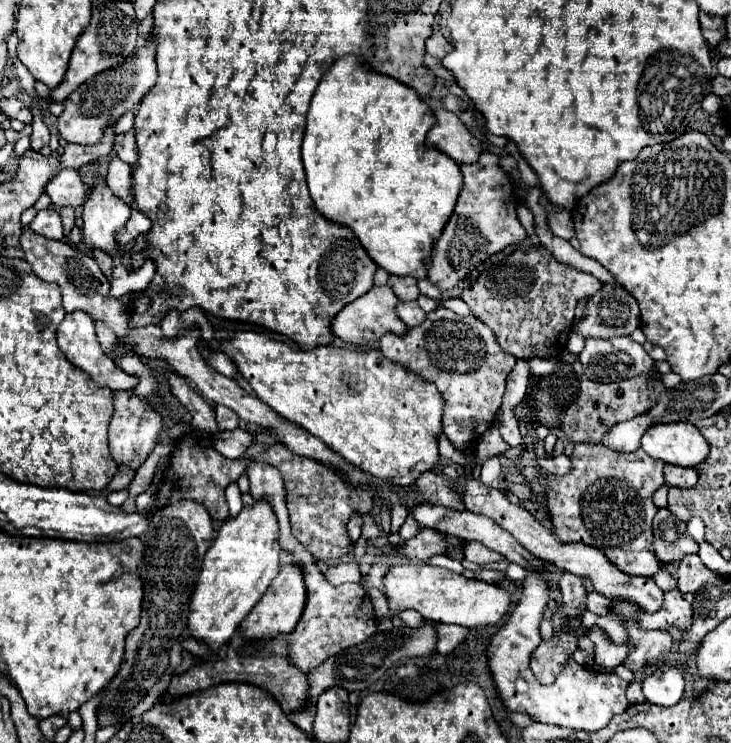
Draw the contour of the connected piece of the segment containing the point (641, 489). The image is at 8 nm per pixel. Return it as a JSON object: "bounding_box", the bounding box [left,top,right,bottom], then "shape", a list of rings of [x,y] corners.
{"bounding_box":[544,444,664,576],"shape":[[[604,444],[600,446],[574,446],[572,454],[572,470],[564,476],[546,474],[544,476],[544,492],[548,494],[550,514],[552,514],[552,526],[560,540],[564,542],[584,542],[588,546],[598,548],[604,552],[610,562],[626,572],[634,574],[634,568],[644,568],[644,576],[654,576],[662,566],[656,562],[656,554],[652,550],[652,518],[658,512],[658,508],[652,504],[652,494],[664,484],[664,462],[650,458],[644,450],[634,452],[618,452]]]}

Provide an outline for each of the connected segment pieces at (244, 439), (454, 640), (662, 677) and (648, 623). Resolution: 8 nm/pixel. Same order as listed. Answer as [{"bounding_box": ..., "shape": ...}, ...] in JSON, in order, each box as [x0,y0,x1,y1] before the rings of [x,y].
[{"bounding_box":[214,428,254,458],"shape":[[[240,428],[232,432],[220,432],[214,436],[216,450],[226,458],[240,458],[254,444],[254,436]]]},{"bounding_box":[436,624,468,654],"shape":[[[436,624],[436,634],[438,634],[438,652],[440,654],[448,654],[452,652],[466,636],[468,636],[468,628],[462,626],[448,626],[448,624]]]},{"bounding_box":[642,666,684,706],"shape":[[[674,666],[658,668],[642,682],[642,690],[648,702],[658,706],[672,706],[682,698],[684,674]]]},{"bounding_box":[638,590,692,632],"shape":[[[678,590],[666,592],[664,610],[656,614],[644,614],[644,620],[638,620],[642,630],[668,630],[676,626],[680,632],[686,632],[692,626],[692,604],[682,598]]]}]

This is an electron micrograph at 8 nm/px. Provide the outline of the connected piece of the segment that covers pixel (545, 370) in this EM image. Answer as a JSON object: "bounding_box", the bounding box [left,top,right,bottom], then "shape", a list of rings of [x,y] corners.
{"bounding_box":[528,358,556,376],"shape":[[[532,358],[528,360],[530,366],[530,376],[546,376],[550,372],[554,372],[556,368],[556,360],[546,360],[546,358]]]}

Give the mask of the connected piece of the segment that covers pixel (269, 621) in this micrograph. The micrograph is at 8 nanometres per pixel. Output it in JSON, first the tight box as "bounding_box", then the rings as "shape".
{"bounding_box":[240,566,306,640],"shape":[[[282,566],[280,574],[272,580],[272,586],[268,586],[266,594],[240,624],[240,636],[244,636],[246,640],[256,640],[256,638],[276,638],[280,634],[292,632],[304,610],[304,598],[306,598],[304,576],[300,566]]]}

